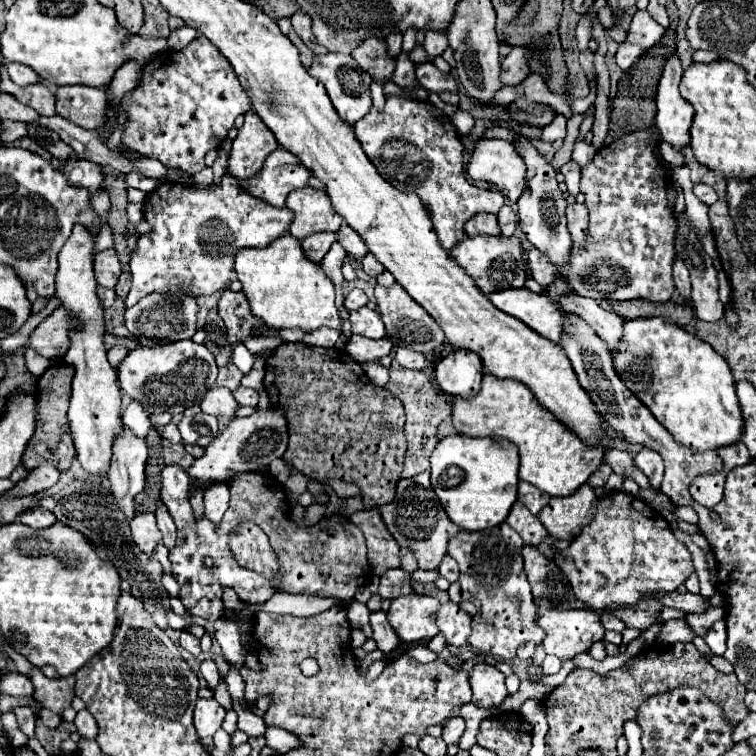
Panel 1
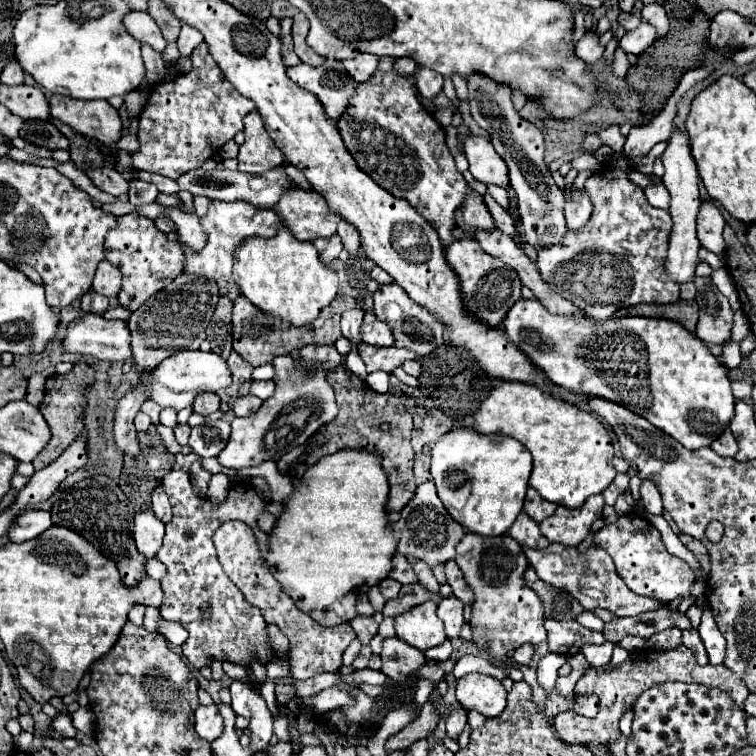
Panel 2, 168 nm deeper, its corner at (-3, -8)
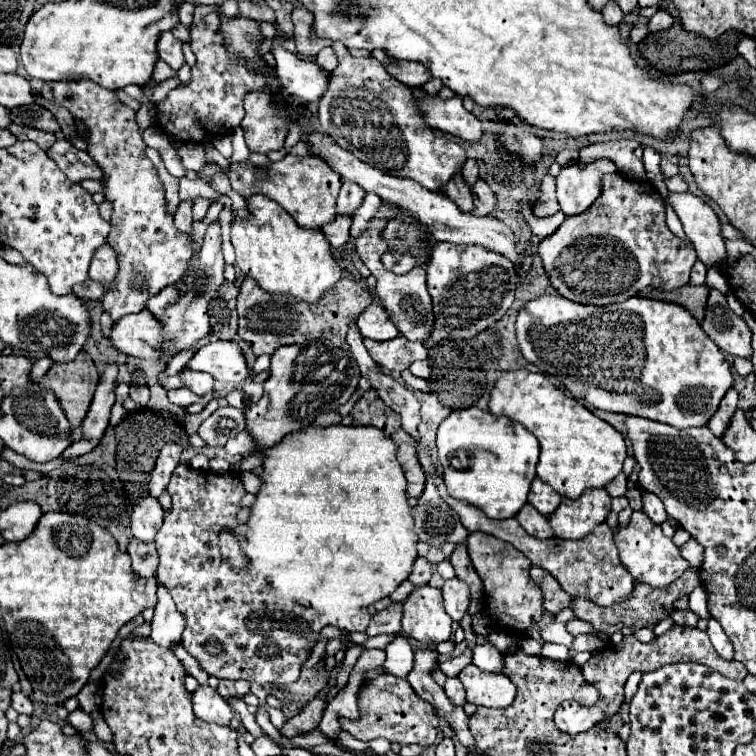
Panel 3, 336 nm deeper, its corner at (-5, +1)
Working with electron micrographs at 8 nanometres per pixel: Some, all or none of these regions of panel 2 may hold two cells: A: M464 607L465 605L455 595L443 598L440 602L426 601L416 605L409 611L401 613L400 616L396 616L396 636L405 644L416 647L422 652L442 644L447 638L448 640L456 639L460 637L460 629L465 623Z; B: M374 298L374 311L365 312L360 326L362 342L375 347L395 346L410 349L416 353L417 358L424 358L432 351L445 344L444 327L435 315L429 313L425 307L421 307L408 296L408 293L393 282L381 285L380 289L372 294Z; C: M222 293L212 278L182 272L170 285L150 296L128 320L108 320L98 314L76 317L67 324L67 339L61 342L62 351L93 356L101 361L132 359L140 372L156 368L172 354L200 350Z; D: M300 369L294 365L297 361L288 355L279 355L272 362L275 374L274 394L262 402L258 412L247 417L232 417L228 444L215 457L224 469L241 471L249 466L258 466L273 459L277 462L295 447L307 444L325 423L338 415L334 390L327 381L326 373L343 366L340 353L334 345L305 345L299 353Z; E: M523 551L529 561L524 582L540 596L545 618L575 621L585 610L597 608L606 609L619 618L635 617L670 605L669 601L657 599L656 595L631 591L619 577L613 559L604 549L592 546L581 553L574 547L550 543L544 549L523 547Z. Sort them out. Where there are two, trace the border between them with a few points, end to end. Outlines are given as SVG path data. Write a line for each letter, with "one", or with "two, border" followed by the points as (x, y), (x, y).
A: two, border (437, 602), (436, 616), (443, 624), (446, 638)
B: two, border (372, 313), (391, 331), (393, 345)
C: two, border (127, 320), (130, 339), (132, 358)
D: one
E: two, border (529, 566), (534, 569), (542, 580), (545, 580), (554, 587), (567, 591), (584, 610)

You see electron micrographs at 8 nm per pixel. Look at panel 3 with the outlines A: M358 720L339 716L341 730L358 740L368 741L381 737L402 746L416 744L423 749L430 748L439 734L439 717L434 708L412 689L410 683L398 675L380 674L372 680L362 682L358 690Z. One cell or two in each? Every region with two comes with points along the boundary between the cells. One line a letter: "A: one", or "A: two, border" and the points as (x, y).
A: one

